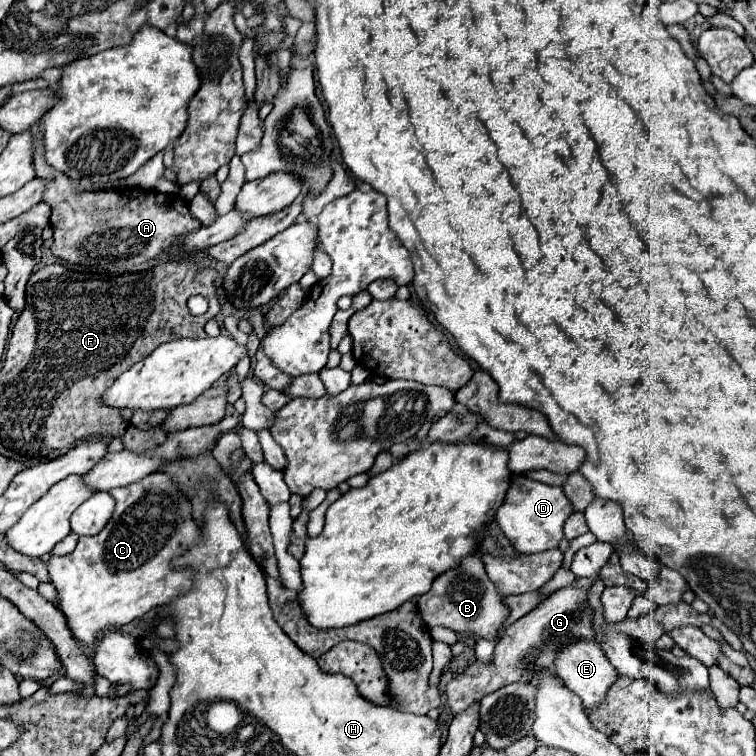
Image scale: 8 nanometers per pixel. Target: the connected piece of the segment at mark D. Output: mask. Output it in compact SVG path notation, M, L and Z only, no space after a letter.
M513 475L505 501L497 509L497 521L501 531L513 541L515 549L529 555L559 547L559 541L563 539L563 523L571 513L573 507L569 505L569 499L561 487L531 481L525 475Z

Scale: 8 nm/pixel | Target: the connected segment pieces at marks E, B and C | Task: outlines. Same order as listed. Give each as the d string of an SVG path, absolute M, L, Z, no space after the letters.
M577 639L577 641L569 643L567 647L563 647L555 657L555 671L563 679L563 683L575 695L581 697L581 701L587 709L595 709L601 703L601 697L605 695L605 689L609 685L613 685L613 681L617 679L617 671L607 661L607 657L603 655L603 651L601 651L601 647L595 639Z
M469 555L461 559L455 569L445 571L437 581L433 581L429 593L419 599L419 609L427 627L447 627L455 633L465 633L469 637L485 637L491 641L499 639L503 621L509 617L509 607L503 603L503 595L495 583L485 573L485 563L479 555Z
M151 473L143 481L117 487L109 493L115 499L115 511L103 531L93 537L79 537L73 553L51 557L47 565L49 581L57 591L55 605L63 611L71 635L83 645L93 645L97 641L97 633L105 629L121 629L131 621L141 619L151 609L185 593L191 587L191 571L173 569L171 559L199 541L199 527L193 521L191 505L169 475Z

